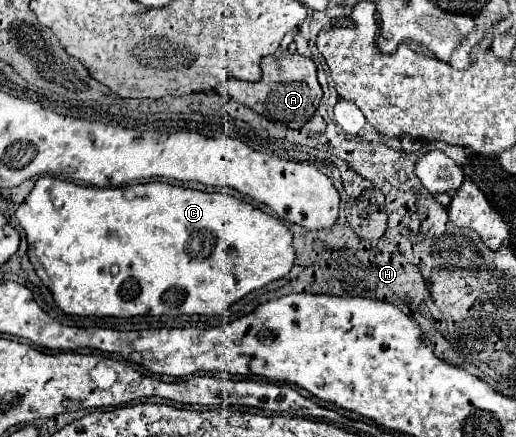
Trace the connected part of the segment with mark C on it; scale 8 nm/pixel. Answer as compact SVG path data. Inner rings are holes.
M40 177L16 211L16 219L26 231L28 257L42 279L42 283L52 291L56 305L68 315L96 315L96 317L136 317L136 315L221 315L232 303L240 301L254 289L268 285L270 281L282 279L294 265L294 247L290 229L276 217L244 203L226 193L206 193L180 185L170 185L162 181L154 183L134 183L124 187L86 187L56 177Z

